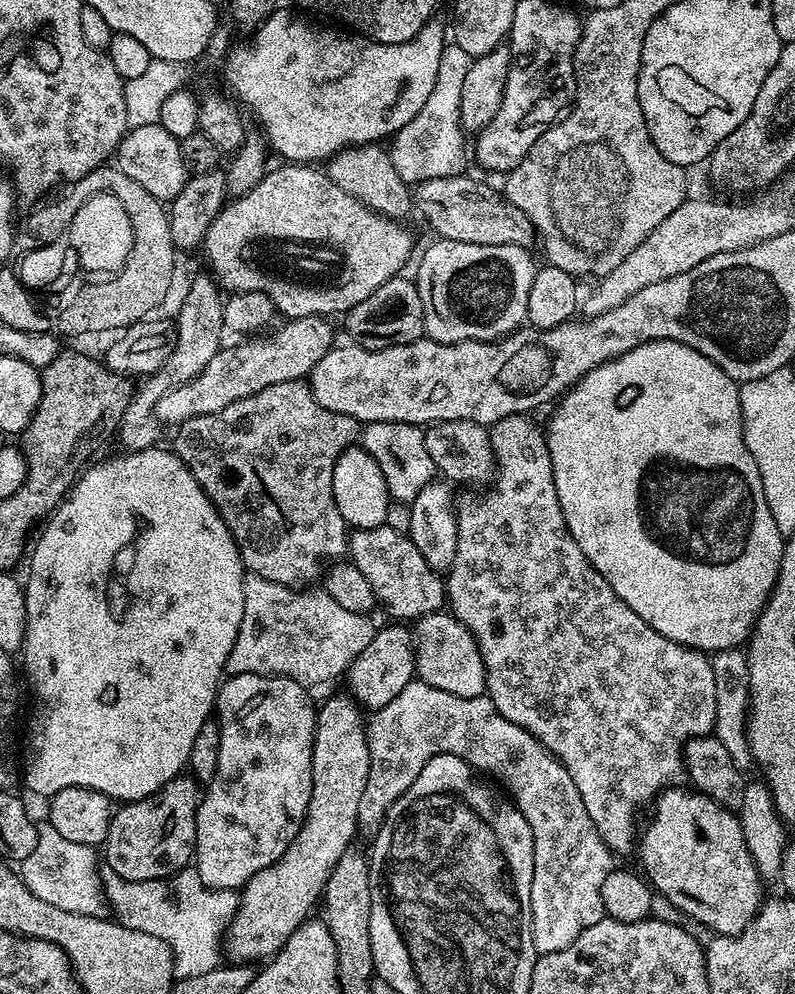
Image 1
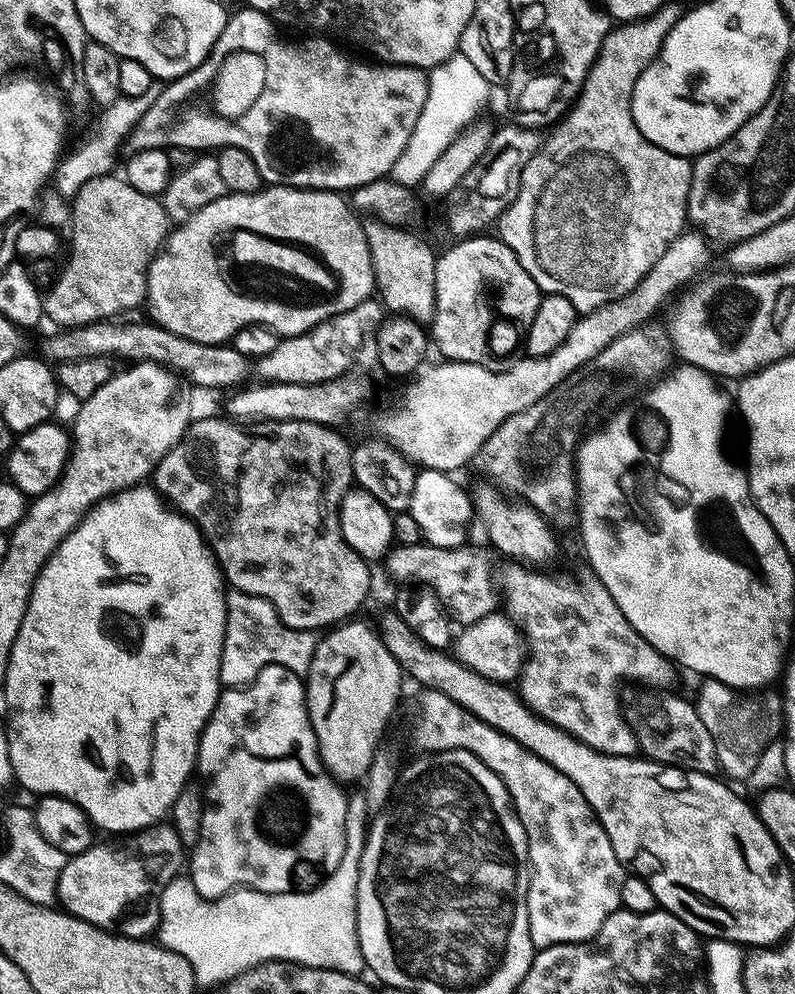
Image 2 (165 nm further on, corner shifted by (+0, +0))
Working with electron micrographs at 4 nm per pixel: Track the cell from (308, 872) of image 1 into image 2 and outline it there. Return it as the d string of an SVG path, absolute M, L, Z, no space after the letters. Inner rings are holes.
M344 622L319 637L314 658L306 673L304 697L308 699L308 717L316 735L316 745L324 768L337 781L363 781L372 760L377 756L380 739L388 728L388 719L396 712L400 700L400 663L380 641L379 631L368 624Z

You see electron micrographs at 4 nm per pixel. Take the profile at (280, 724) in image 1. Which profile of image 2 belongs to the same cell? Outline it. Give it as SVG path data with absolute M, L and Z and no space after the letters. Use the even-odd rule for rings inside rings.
M271 664L266 666L252 679L251 684L243 686L228 686L223 689L218 698L218 702L214 706L214 710L210 714L210 718L204 727L204 733L200 735L200 755L198 757L198 772L199 775L204 775L208 779L208 788L206 787L206 803L204 806L204 813L202 814L202 830L200 837L196 843L196 847L190 852L190 868L192 864L192 872L190 871L190 879L194 890L198 890L198 894L207 900L217 900L219 896L224 896L227 892L232 891L233 888L239 886L241 888L253 888L259 892L306 892L310 888L316 888L323 882L329 874L338 866L338 862L342 862L342 854L346 850L346 806L348 805L348 796L343 793L340 788L341 785L337 783L332 775L324 768L324 763L320 760L320 751L316 745L316 735L312 729L312 723L308 717L308 699L304 697L304 690L306 684L302 679L301 673L291 672L286 666L281 664Z

